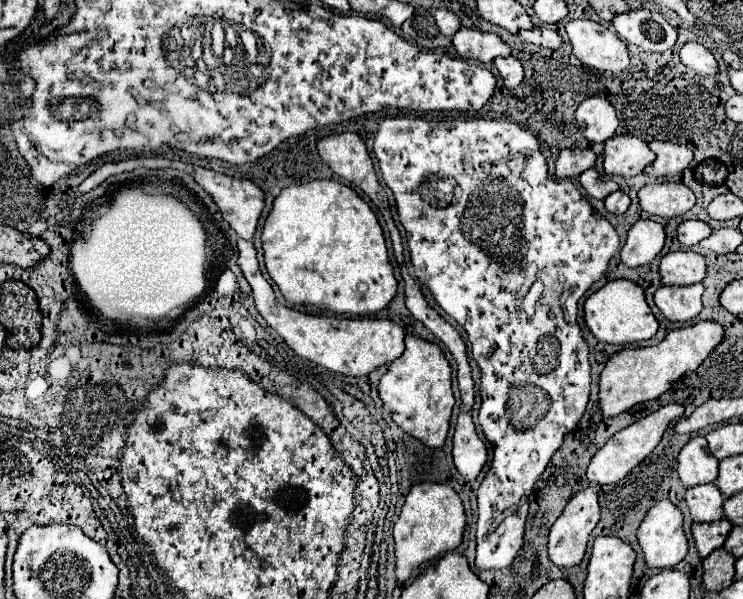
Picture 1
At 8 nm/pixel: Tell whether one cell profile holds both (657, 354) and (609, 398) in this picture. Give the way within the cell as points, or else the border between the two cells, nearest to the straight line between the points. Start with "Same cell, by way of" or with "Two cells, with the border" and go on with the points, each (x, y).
Same cell, by way of (635, 375)

